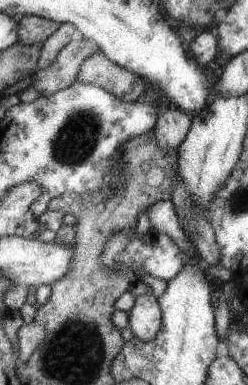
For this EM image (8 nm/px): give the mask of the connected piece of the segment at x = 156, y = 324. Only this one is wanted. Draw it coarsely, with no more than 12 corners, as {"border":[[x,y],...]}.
{"border":[[159,298],[134,300],[129,326],[134,337],[150,342],[162,330]]}

